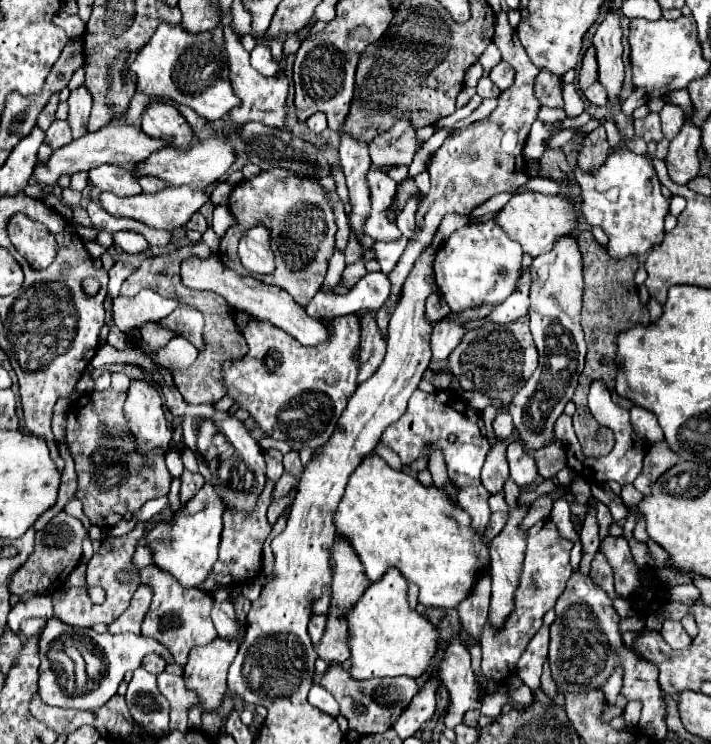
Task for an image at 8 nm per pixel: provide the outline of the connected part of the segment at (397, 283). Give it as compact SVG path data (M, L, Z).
M506 12L496 14L496 34L494 34L494 44L502 52L502 60L508 62L516 70L514 84L502 92L500 102L496 106L496 112L486 116L480 122L474 122L472 126L454 132L444 140L444 144L432 154L430 164L428 164L428 174L430 174L430 192L422 198L422 204L416 212L416 232L414 238L408 240L408 246L398 260L398 266L388 274L390 284L392 284L392 294L388 298L386 312L388 316L394 312L394 306L400 296L400 288L410 274L416 258L422 254L422 250L432 242L434 230L438 222L444 218L444 214L458 212L460 216L468 216L476 206L484 204L490 196L498 192L510 192L528 182L526 176L526 162L522 156L522 148L526 144L528 132L532 122L536 120L536 114L540 110L540 102L534 96L534 78L538 76L536 66L530 62L526 56L526 50L518 42L516 30L508 24Z

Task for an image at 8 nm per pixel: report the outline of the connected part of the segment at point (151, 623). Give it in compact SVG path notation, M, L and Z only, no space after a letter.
M154 564L140 570L142 584L150 584L154 590L152 606L146 614L146 620L142 622L142 636L150 636L150 638L162 642L172 652L174 662L178 666L184 666L188 660L188 652L194 646L206 646L218 636L214 630L214 624L212 624L212 618L210 618L214 600L210 594L204 594L196 588L186 590L186 588L178 586L178 582L172 578L162 582L162 574L166 574L166 572L158 570L158 566L154 566Z

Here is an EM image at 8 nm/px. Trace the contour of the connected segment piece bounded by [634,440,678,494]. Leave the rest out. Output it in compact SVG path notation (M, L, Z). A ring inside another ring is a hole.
M654 442L644 458L642 474L634 480L634 488L642 494L650 494L650 484L656 482L666 470L670 470L674 464L678 464L678 454L674 454L666 442Z

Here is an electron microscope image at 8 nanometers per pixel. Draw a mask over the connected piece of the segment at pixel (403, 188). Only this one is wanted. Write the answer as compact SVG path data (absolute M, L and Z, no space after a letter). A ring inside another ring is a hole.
M406 180L406 182L402 182L402 184L398 186L398 196L396 196L398 210L396 210L396 212L400 212L400 210L402 210L402 206L406 204L406 200L408 200L412 194L416 194L416 192L418 192L418 188L416 188L414 180Z

